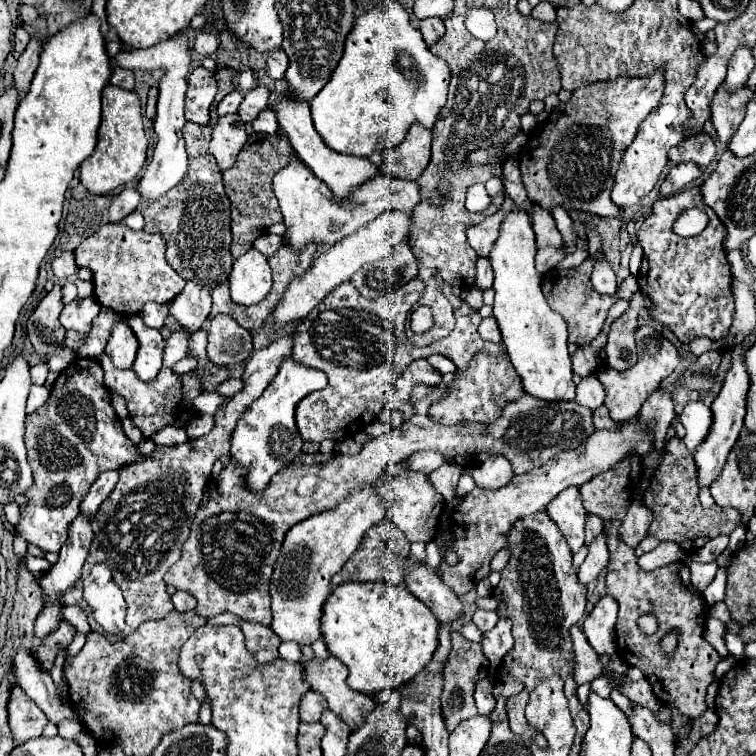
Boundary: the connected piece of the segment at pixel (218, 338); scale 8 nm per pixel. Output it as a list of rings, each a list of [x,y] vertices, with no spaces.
[[[228,315],[208,321],[208,359],[218,367],[234,367],[252,355],[252,335]]]

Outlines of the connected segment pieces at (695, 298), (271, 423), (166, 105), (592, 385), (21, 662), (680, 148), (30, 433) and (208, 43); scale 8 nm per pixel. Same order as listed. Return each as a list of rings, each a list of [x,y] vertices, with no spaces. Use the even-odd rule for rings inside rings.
[[[690,187],[672,197],[658,199],[652,207],[652,213],[644,219],[642,227],[638,229],[638,243],[644,249],[638,273],[640,291],[654,301],[650,315],[656,321],[668,325],[682,343],[688,343],[690,339],[696,337],[708,337],[712,341],[718,341],[726,337],[732,327],[734,317],[734,297],[730,293],[732,273],[726,261],[726,251],[722,247],[724,237],[726,231],[722,221],[716,217],[716,213],[712,213],[712,209],[708,209],[702,203],[698,187]],[[690,207],[702,209],[708,215],[708,225],[700,235],[682,239],[674,235],[672,225],[676,217]]]
[[[288,357],[264,393],[250,405],[250,409],[238,419],[238,425],[232,435],[230,455],[248,467],[248,487],[254,493],[260,493],[270,477],[278,473],[282,467],[292,463],[300,453],[304,441],[300,439],[298,427],[294,423],[294,409],[300,399],[304,399],[312,391],[320,391],[328,385],[328,379],[322,371],[314,367],[304,367]]]
[[[176,35],[164,43],[158,43],[148,49],[132,49],[132,51],[120,51],[114,57],[116,65],[124,69],[166,69],[166,75],[162,77],[160,97],[158,97],[158,113],[154,119],[154,131],[158,137],[158,143],[154,147],[154,155],[150,165],[146,167],[142,179],[138,181],[136,189],[142,193],[142,201],[156,201],[160,199],[168,189],[172,189],[180,179],[186,175],[186,151],[184,151],[184,137],[182,127],[186,123],[184,119],[184,93],[186,93],[186,75],[190,69],[190,55],[188,55],[188,39],[184,35]]]
[[[588,375],[576,385],[574,401],[584,405],[584,407],[596,409],[596,407],[600,407],[604,403],[604,387],[600,385],[600,381],[594,375]]]
[[[20,651],[14,655],[14,675],[18,685],[38,703],[38,707],[54,725],[64,719],[76,719],[80,723],[80,711],[60,703],[52,677],[40,671],[40,665],[30,651]]]
[[[704,131],[698,133],[696,137],[688,137],[684,143],[678,143],[676,147],[672,147],[672,151],[668,151],[668,157],[674,163],[692,161],[702,169],[706,169],[714,161],[714,155],[716,155],[714,139]]]
[[[76,359],[68,369],[60,373],[56,383],[52,385],[48,401],[32,415],[26,417],[26,449],[28,463],[34,473],[34,483],[24,491],[28,503],[20,509],[20,521],[16,525],[16,533],[20,533],[28,543],[38,545],[42,551],[58,553],[62,543],[66,541],[68,527],[74,517],[80,513],[80,503],[88,493],[88,487],[96,481],[102,471],[118,469],[122,465],[144,459],[138,455],[136,445],[124,435],[120,419],[116,417],[110,405],[110,393],[102,383],[102,367],[96,359]]]
[[[206,31],[200,33],[200,35],[196,37],[196,43],[194,43],[194,49],[196,49],[200,55],[204,55],[204,57],[216,53],[218,47],[220,47],[220,39],[218,39],[214,33],[206,33]]]

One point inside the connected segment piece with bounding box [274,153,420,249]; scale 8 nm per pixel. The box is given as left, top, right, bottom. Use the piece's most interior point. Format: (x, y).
(310, 214)

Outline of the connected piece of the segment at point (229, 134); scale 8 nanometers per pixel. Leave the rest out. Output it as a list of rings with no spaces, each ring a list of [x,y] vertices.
[[[224,115],[218,119],[212,131],[210,153],[216,157],[218,167],[222,171],[230,169],[236,163],[236,157],[244,147],[246,139],[248,139],[248,133],[238,115]]]

